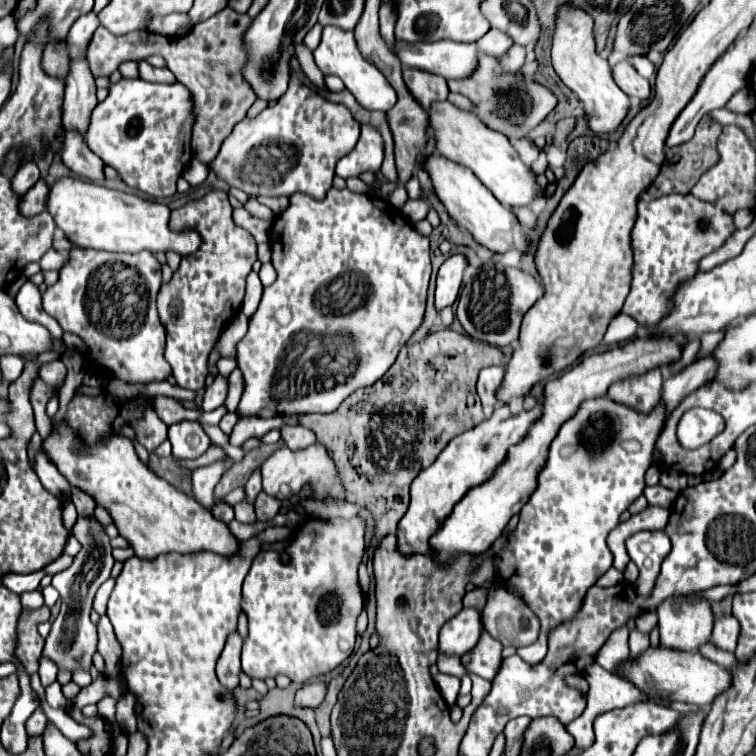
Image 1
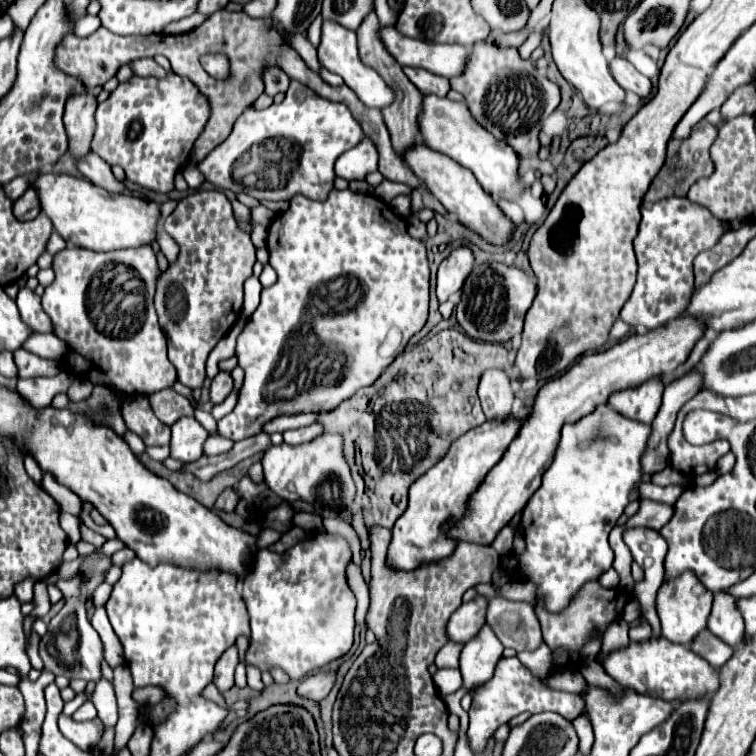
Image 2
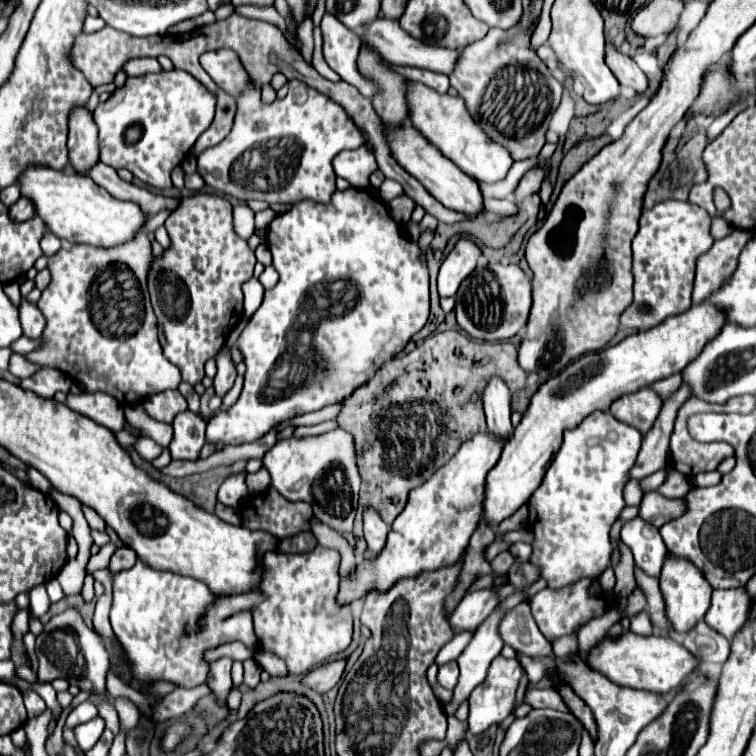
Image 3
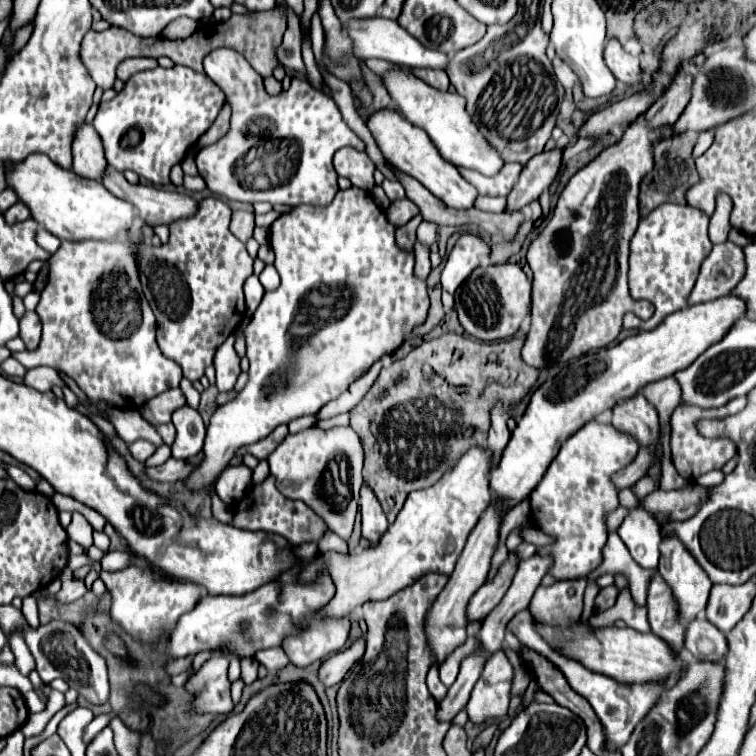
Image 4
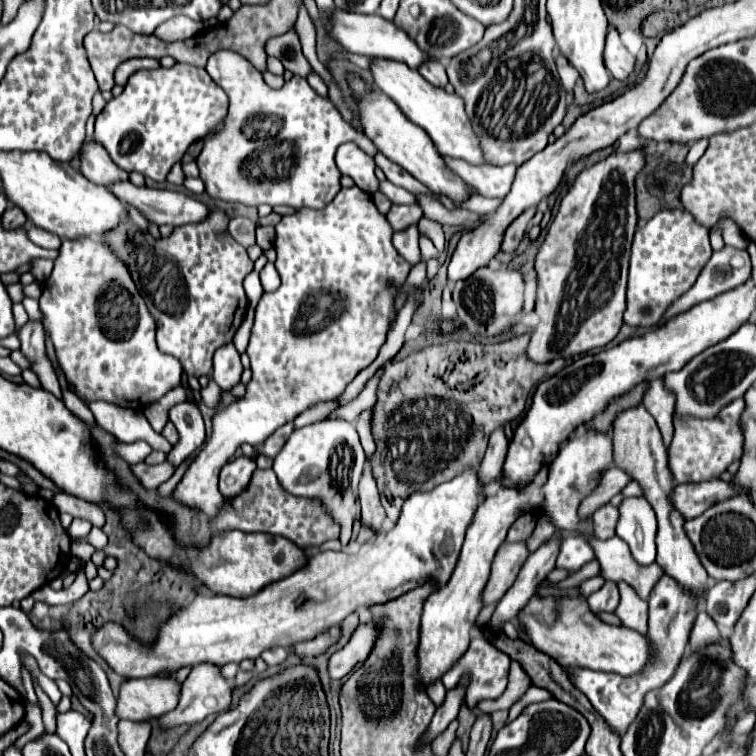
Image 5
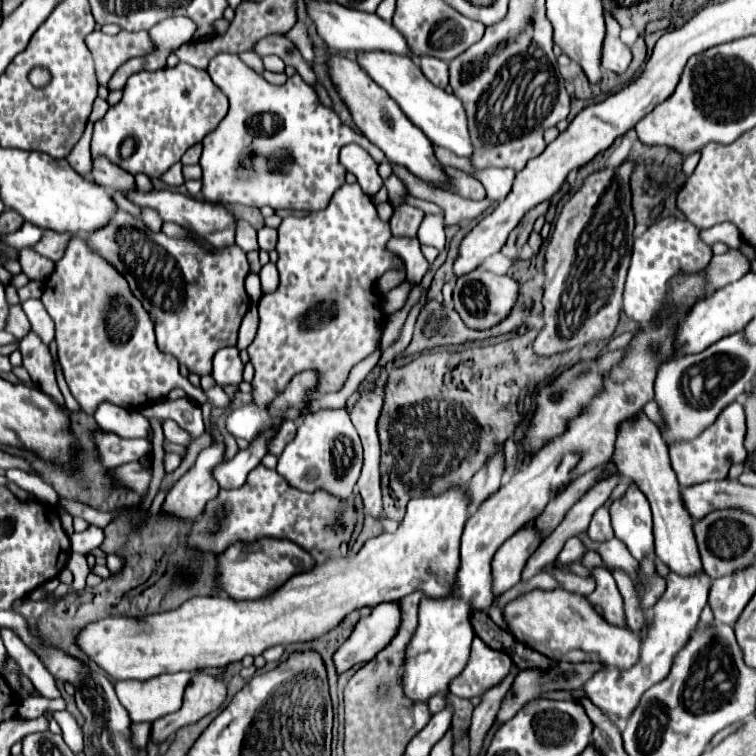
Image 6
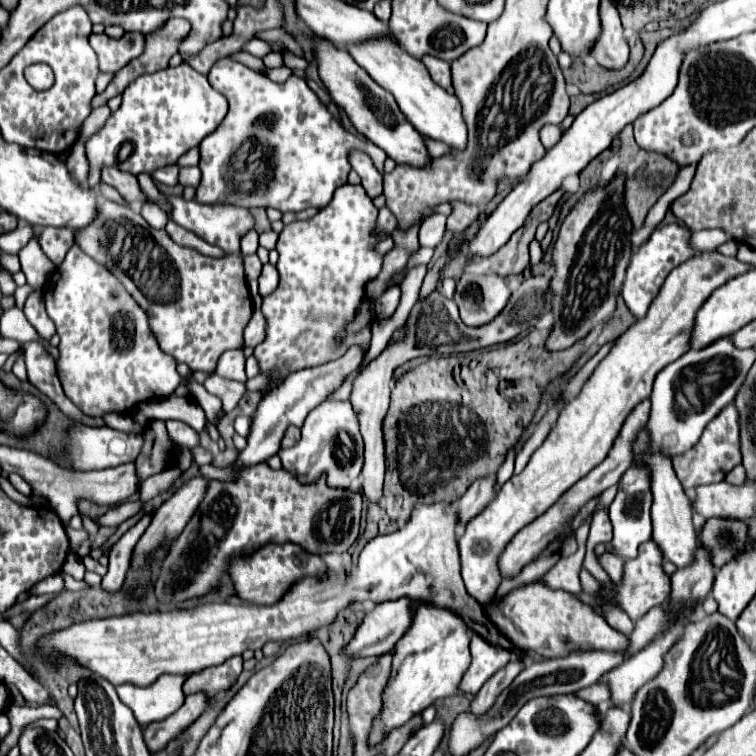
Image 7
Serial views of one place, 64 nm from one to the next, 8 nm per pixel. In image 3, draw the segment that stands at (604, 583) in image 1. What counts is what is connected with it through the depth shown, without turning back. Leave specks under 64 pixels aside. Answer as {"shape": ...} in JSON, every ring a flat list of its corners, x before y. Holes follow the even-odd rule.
{"shape":[[612,567,607,568,598,578,602,590,611,591,614,589,616,578]]}

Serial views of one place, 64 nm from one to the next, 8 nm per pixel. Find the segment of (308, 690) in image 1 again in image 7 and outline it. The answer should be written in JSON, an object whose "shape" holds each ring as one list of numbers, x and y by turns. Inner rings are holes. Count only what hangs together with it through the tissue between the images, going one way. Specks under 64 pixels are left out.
{"shape":[[400,598,384,604,376,604,358,626,354,638,344,648,346,658,358,660,368,656,382,656,404,636,410,628,410,606,420,604,418,600]]}

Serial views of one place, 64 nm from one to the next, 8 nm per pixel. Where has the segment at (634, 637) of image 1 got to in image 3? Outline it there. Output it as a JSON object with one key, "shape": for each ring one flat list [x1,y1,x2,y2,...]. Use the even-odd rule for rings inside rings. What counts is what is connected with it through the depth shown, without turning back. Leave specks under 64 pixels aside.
{"shape":[[640,612,640,614,636,614,634,618,629,620,629,630,634,634,640,634,640,636,650,636,652,634,652,622,650,622,650,616,646,612]]}

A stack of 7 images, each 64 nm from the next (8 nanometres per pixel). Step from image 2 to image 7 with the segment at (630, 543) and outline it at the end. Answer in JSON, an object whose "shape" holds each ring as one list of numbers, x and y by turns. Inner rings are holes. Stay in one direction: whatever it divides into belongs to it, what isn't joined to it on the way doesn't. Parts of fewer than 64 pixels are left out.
{"shape":[[628,468,620,480,620,490,608,508,614,526,614,538,610,544,614,546,618,556,636,558,638,548,652,538,650,504,652,504,652,494,648,492,648,476,644,476,644,472,636,472,636,468]]}

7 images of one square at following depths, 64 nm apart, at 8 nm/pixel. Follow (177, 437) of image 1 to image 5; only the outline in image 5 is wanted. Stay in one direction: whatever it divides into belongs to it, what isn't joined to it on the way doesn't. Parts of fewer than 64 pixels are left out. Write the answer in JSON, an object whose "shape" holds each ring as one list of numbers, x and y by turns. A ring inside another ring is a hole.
{"shape":[[182,402,170,410,170,422,176,426,180,440,170,450,168,460,174,466,178,466,182,460,186,460,194,450,198,450,204,444,204,440,206,440,204,420,198,410,198,404]]}

